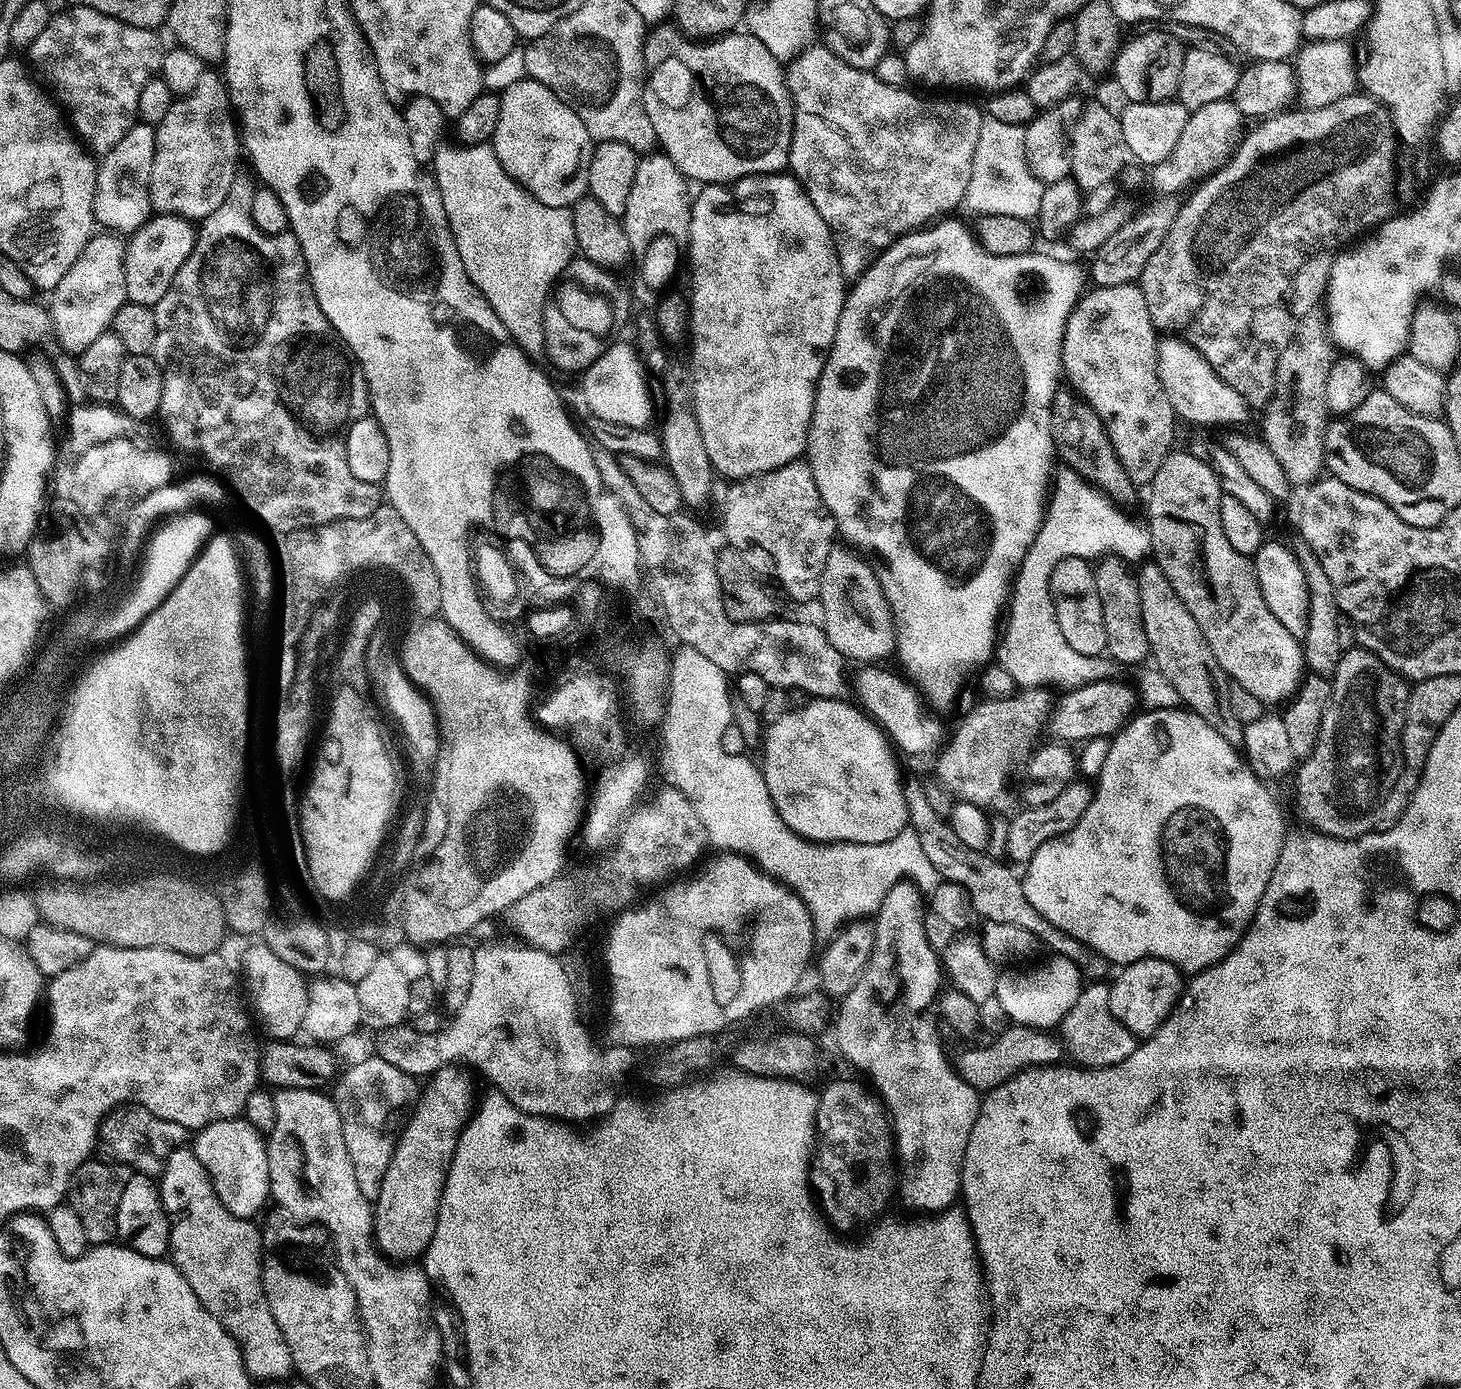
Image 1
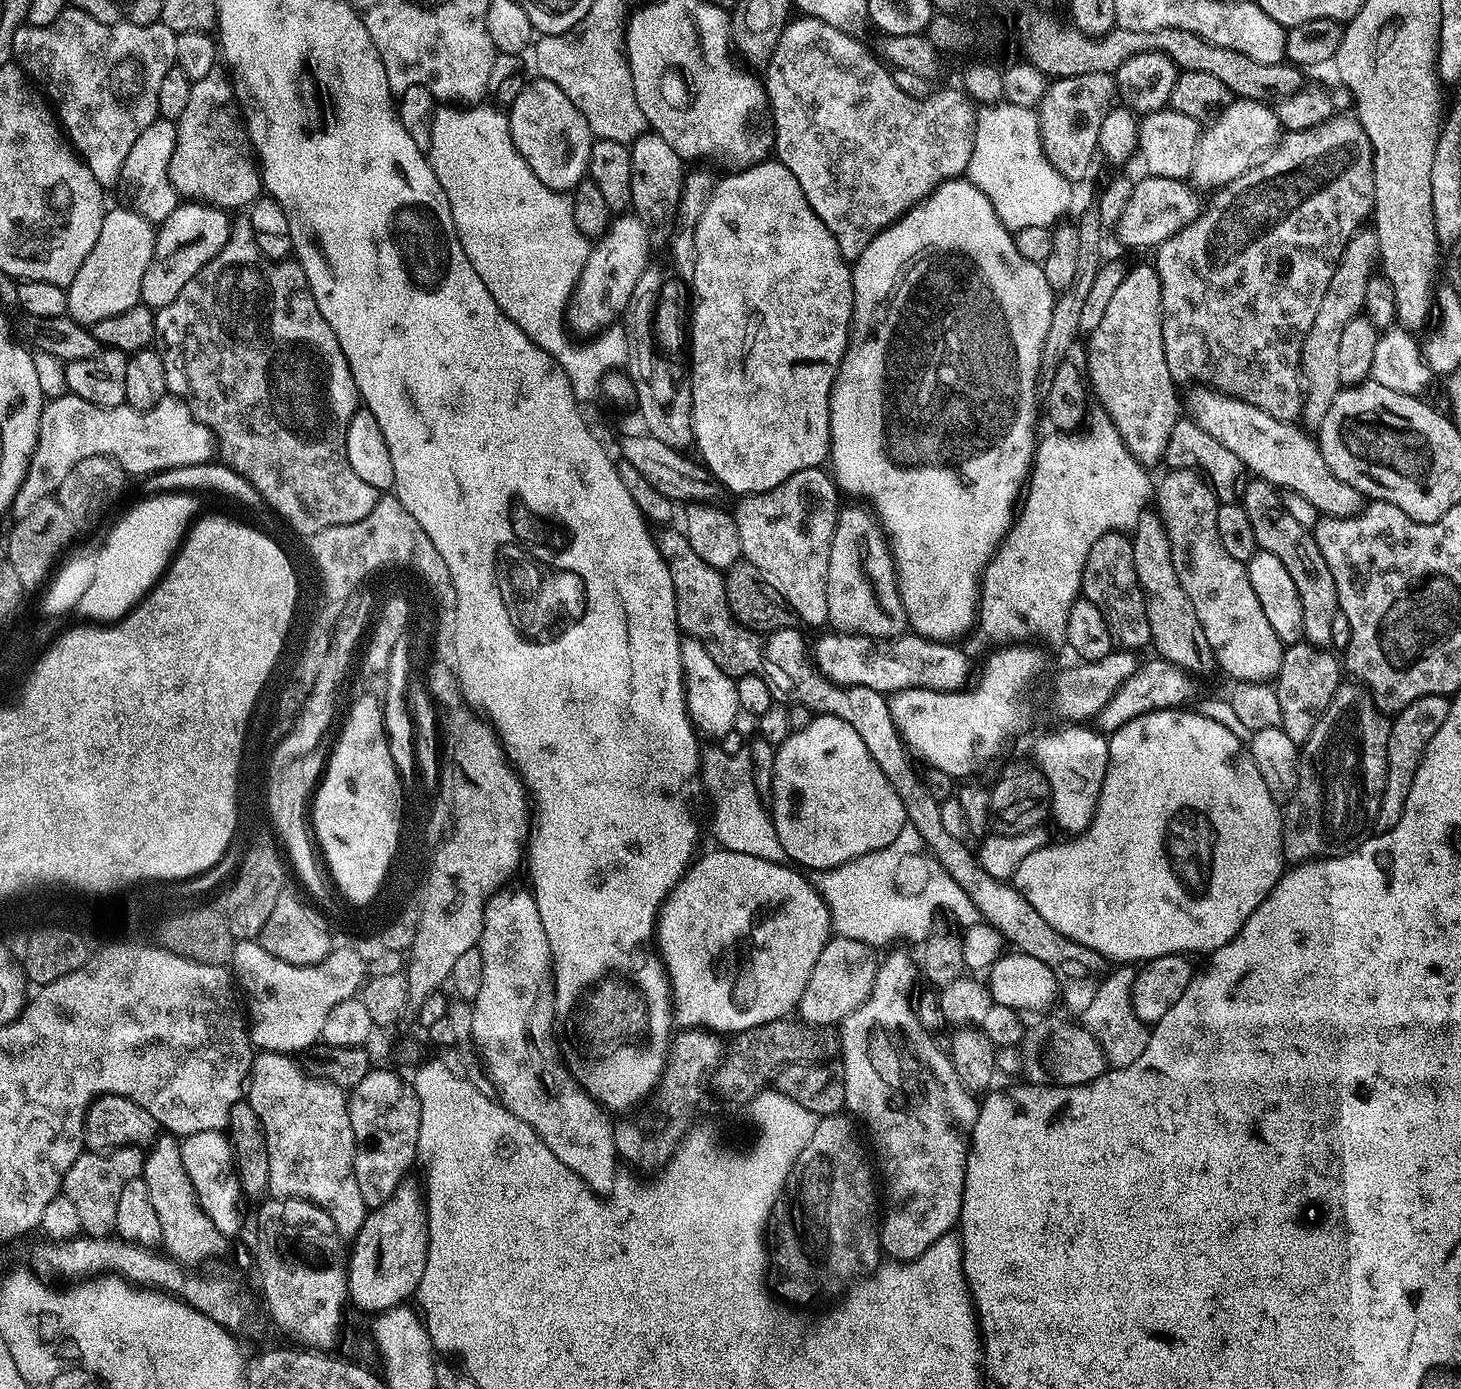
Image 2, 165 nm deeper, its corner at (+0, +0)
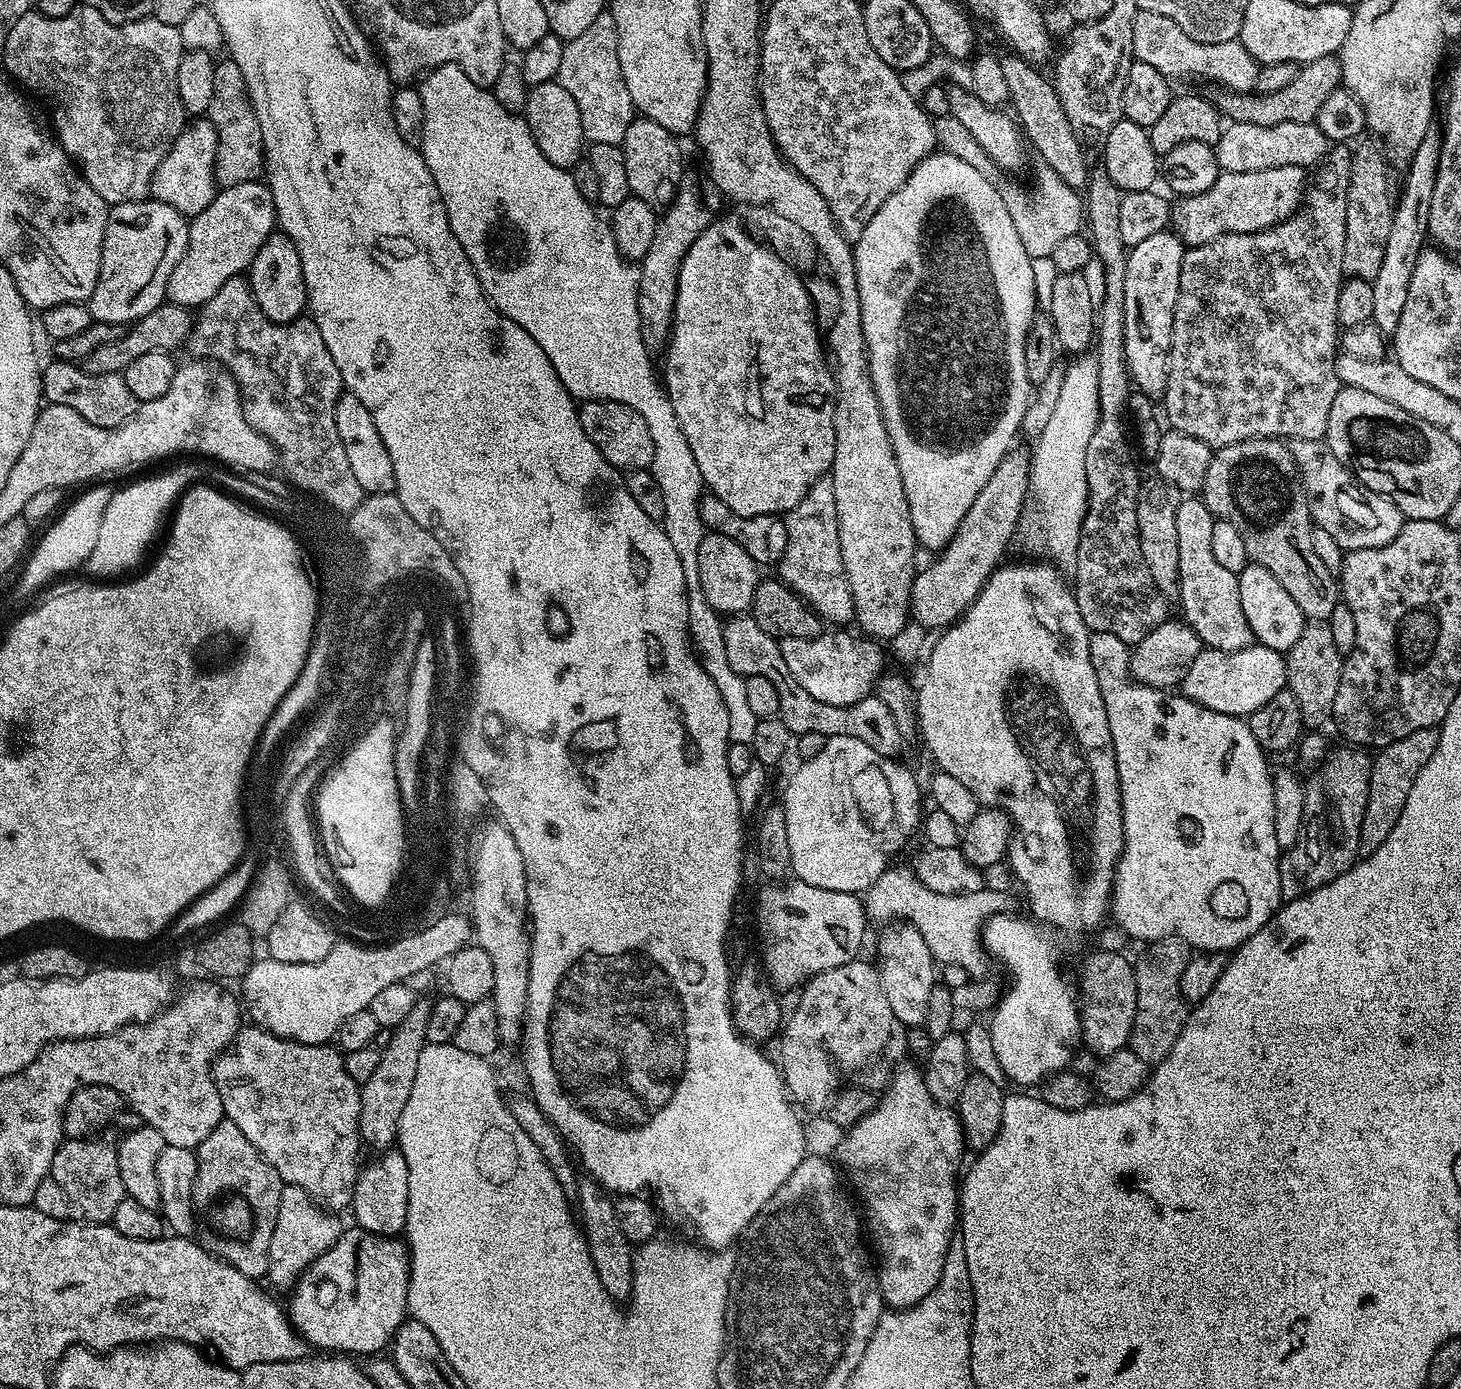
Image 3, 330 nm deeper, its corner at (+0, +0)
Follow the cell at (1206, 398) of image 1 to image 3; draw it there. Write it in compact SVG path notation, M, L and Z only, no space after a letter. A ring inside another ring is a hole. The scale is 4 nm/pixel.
M1292 440L1290 444L1292 457L1296 463L1299 483L1302 485L1308 508L1312 511L1315 527L1326 530L1334 542L1345 550L1353 548L1381 548L1393 540L1402 530L1406 518L1398 510L1398 506L1389 496L1380 496L1374 490L1370 490L1365 484L1360 483L1352 474L1352 469L1346 467L1329 450L1324 440Z

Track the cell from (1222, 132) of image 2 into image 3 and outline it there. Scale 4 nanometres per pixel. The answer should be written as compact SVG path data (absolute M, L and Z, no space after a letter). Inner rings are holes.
M1278 122L1278 126L1254 126L1253 124L1229 123L1215 142L1216 161L1226 172L1253 172L1270 170L1278 166L1316 166L1327 157L1330 141L1315 122Z

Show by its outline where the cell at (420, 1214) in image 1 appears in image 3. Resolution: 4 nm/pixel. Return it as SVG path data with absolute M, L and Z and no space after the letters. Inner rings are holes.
M355 1226L349 1228L349 1232L348 1229L341 1231L334 1246L316 1257L300 1275L291 1289L292 1297L286 1303L286 1315L292 1327L315 1349L328 1354L357 1352L360 1358L364 1358L369 1354L383 1353L406 1319L410 1249L403 1239L370 1234Z

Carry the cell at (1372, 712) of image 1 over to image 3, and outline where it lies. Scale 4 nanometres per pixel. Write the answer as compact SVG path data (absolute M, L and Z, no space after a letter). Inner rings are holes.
M1356 746L1336 748L1325 755L1320 768L1304 785L1304 824L1300 841L1280 858L1280 898L1287 902L1330 883L1357 863L1360 827L1370 790L1372 756Z

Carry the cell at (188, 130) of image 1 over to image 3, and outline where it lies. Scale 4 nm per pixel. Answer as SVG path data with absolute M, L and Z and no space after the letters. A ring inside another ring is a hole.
M231 58L221 59L214 70L214 98L210 98L210 106L206 113L207 119L212 121L216 128L216 183L229 188L238 182L257 179L265 171L264 143L262 142L262 130L258 126L258 118L254 114L254 106L248 97L248 87L242 78L242 70Z

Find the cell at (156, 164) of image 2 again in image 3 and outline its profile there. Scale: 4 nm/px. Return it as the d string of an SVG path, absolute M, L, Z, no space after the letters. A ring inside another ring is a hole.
M196 118L185 127L180 137L172 143L171 150L152 175L150 196L161 200L166 206L174 206L185 218L202 214L206 206L215 198L218 191L216 183L217 134L212 121Z

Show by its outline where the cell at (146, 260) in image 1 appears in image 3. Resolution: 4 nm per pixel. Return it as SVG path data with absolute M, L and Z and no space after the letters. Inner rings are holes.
M254 179L238 182L229 188L221 187L210 202L210 206L206 206L202 214L191 217L188 226L188 245L182 258L178 258L178 266L174 266L174 274L170 274L168 279L167 299L189 310L199 309L200 305L210 302L210 298L214 298L214 294L218 294L218 290L230 278L247 273L252 266L254 254L276 227L276 207L267 183Z

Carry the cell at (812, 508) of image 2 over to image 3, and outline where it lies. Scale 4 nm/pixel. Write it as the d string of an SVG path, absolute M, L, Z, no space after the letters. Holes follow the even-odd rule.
M825 474L812 483L808 493L783 517L785 550L778 561L779 579L783 580L804 603L832 626L844 626L856 615L848 579L842 566L838 542L838 510L834 506L832 477Z

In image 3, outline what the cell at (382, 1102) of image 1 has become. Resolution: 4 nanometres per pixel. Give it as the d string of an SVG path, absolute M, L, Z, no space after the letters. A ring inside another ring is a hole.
M384 1150L377 1160L359 1169L354 1194L350 1205L350 1213L355 1227L364 1228L370 1234L399 1237L408 1226L408 1199L410 1198L410 1182L406 1170L406 1160L398 1150Z

